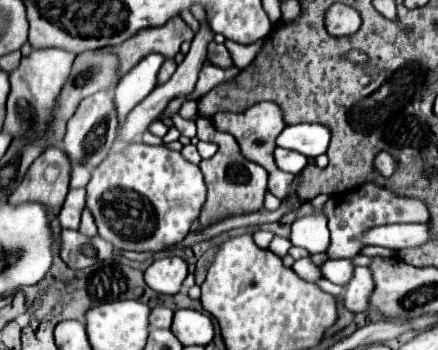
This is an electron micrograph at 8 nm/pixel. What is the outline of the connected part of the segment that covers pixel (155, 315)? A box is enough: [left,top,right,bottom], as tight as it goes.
[149,307,173,329]

